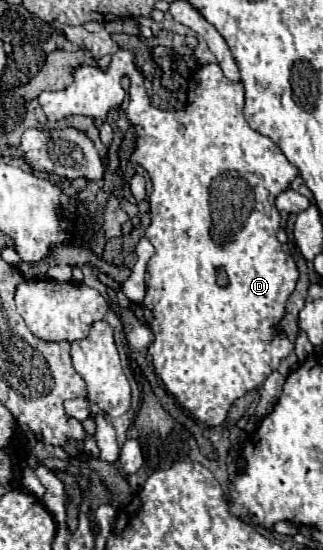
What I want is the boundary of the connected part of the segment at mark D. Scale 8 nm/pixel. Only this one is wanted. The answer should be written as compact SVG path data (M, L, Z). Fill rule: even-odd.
M118 50L106 70L94 66L78 68L74 82L66 90L42 92L38 102L50 122L84 114L92 116L96 126L100 126L106 120L108 110L124 100L124 90L120 86L124 74L132 80L128 118L138 132L132 162L144 166L154 184L150 196L152 222L144 232L144 238L148 238L156 250L146 264L150 280L142 300L144 320L154 334L148 352L156 374L177 403L196 420L208 426L218 426L226 420L234 400L260 386L294 348L282 334L274 332L298 280L294 258L282 252L276 238L280 214L274 208L274 198L290 188L292 180L298 176L298 168L288 162L282 150L268 136L262 136L248 126L242 114L244 86L226 80L218 64L202 66L196 72L184 110L158 110L150 104L144 80L128 50ZM220 270L226 276L224 284L218 282Z

